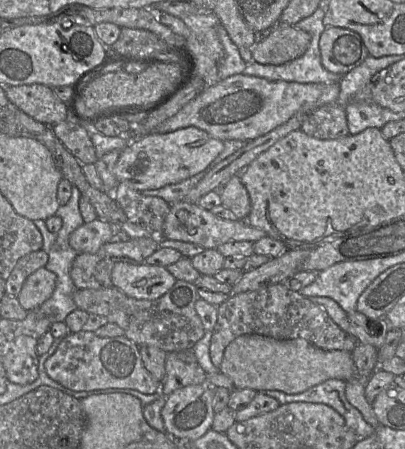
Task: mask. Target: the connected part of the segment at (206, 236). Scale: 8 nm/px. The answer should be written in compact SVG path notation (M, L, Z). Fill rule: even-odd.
M178 201L170 204L170 211L163 224L161 237L171 240L191 242L205 249L217 248L228 242L251 241L256 242L267 234L256 227L252 227L244 220L228 220L216 217L210 210L206 210L198 203Z

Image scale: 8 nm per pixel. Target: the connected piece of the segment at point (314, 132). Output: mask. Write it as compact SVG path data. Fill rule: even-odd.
M337 103L327 104L308 114L301 131L317 139L338 139L349 134L345 110Z

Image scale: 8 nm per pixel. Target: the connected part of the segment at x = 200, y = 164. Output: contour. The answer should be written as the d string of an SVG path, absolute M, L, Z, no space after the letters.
M195 126L165 134L149 133L143 137L132 137L121 151L113 173L117 182L123 182L139 192L158 189L203 171L224 148L224 141Z

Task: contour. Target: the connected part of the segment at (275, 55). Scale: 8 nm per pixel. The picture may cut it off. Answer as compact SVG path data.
M277 24L266 39L252 47L253 60L259 64L281 65L302 56L310 42L308 32L293 25Z

